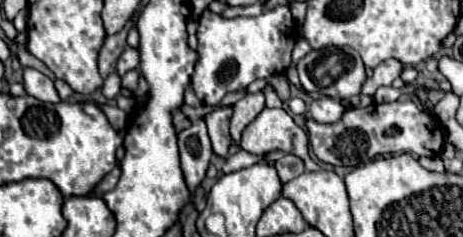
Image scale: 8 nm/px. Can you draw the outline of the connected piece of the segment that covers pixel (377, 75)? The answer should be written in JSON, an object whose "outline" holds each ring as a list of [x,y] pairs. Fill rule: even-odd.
{"outline":[[[386,59],[384,63],[380,63],[378,67],[374,67],[372,77],[367,78],[362,86],[361,93],[364,95],[373,95],[365,93],[366,91],[376,91],[382,85],[390,85],[402,71],[402,63],[396,59]]]}

